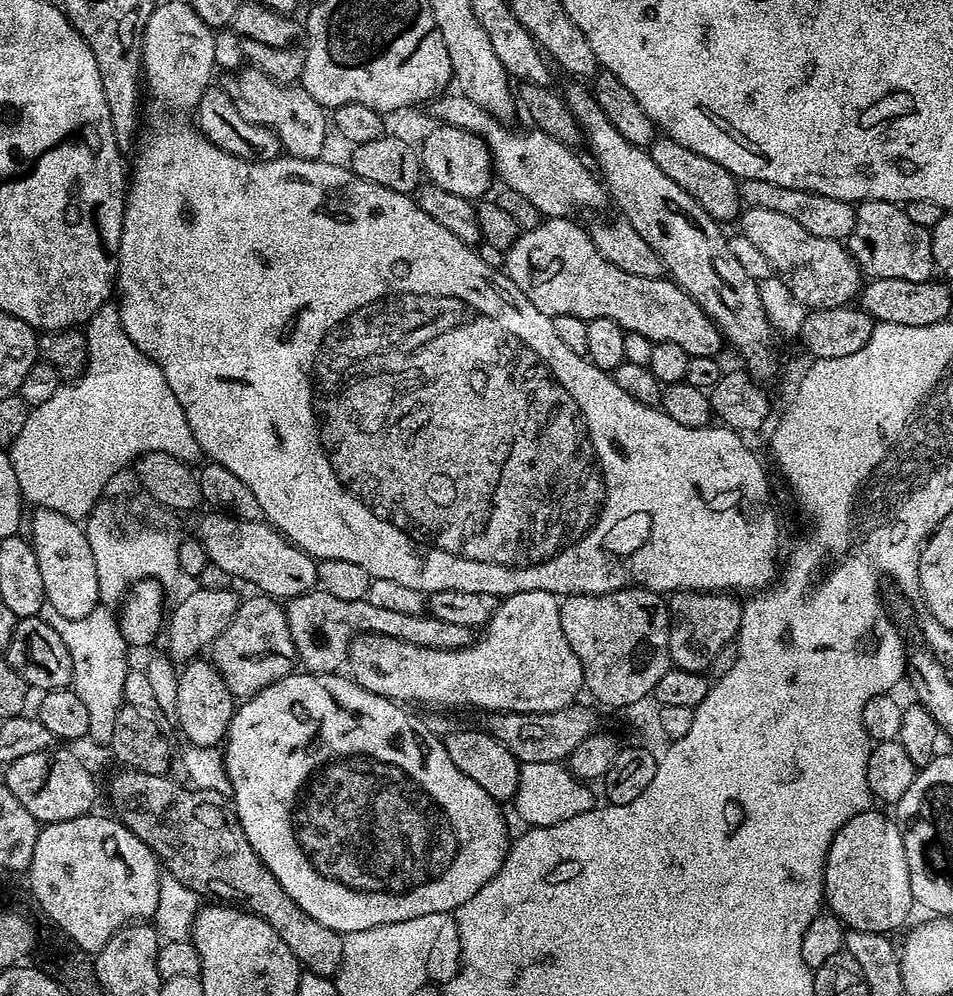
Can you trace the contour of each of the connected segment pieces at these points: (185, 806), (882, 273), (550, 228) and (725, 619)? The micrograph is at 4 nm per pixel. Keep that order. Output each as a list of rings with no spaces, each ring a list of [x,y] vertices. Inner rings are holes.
[[[120,770],[112,780],[111,811],[115,819],[156,853],[157,861],[167,875],[178,878],[201,894],[214,887],[216,880],[221,880],[244,899],[242,904],[247,911],[274,926],[282,942],[290,946],[307,971],[335,977],[342,966],[344,936],[322,926],[322,922],[314,922],[314,918],[282,890],[278,878],[270,874],[254,846],[250,846],[229,797],[210,789],[183,788],[170,779],[167,775]]]
[[[861,200],[855,205],[856,221],[854,230],[848,235],[847,249],[852,253],[857,266],[865,277],[881,280],[882,278],[906,278],[906,282],[922,282],[933,279],[937,271],[932,253],[932,233],[927,228],[917,226],[904,213],[899,203],[891,200]]]
[[[548,218],[536,228],[521,231],[520,236],[511,244],[504,257],[502,268],[508,279],[514,286],[518,286],[518,290],[522,290],[522,294],[526,294],[526,298],[530,298],[530,302],[534,302],[534,306],[538,306],[538,310],[542,310],[542,314],[551,317],[574,314],[574,318],[582,318],[587,321],[594,318],[610,318],[614,322],[618,322],[618,326],[622,326],[625,332],[637,332],[654,342],[678,342],[678,346],[682,346],[682,350],[686,350],[691,357],[716,356],[719,353],[720,344],[722,345],[720,330],[716,327],[716,323],[700,309],[698,302],[694,302],[694,298],[690,298],[690,294],[686,294],[671,279],[638,278],[638,274],[626,274],[626,270],[618,270],[618,266],[614,266],[614,262],[606,262],[606,258],[602,258],[602,254],[594,246],[591,235],[585,229],[583,232],[574,221],[575,219],[572,218]]]
[[[680,590],[671,597],[680,612],[670,614],[670,658],[675,667],[707,673],[722,646],[737,639],[744,609],[735,595],[727,592]]]

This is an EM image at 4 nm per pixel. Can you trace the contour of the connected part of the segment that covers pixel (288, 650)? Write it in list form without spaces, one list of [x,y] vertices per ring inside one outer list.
[[[252,595],[256,596],[241,599],[230,626],[218,634],[210,649],[212,663],[236,698],[257,696],[266,686],[292,675],[298,668],[294,638],[290,638],[290,626],[284,613],[285,605],[270,596]]]

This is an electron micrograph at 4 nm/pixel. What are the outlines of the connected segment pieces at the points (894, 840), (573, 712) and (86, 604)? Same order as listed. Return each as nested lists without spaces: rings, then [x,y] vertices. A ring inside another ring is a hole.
[[[875,810],[866,811],[850,818],[850,822],[846,822],[842,830],[834,834],[824,867],[824,902],[827,911],[839,918],[848,930],[892,934],[895,928],[903,926],[908,911],[914,908],[914,901],[900,825],[891,815],[883,816]]]
[[[573,702],[562,710],[553,712],[494,712],[487,717],[486,731],[502,742],[514,754],[521,765],[526,763],[561,763],[567,761],[586,738],[597,732],[595,707],[587,708],[581,702]]]
[[[36,508],[32,516],[30,543],[42,570],[42,586],[47,607],[62,618],[86,618],[101,603],[98,572],[85,529],[69,516]]]

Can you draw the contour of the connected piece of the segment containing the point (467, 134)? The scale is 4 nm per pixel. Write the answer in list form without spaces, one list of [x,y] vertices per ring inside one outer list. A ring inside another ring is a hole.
[[[441,123],[431,129],[419,153],[423,175],[442,190],[471,202],[479,201],[493,191],[492,155],[483,138],[476,136],[470,130],[462,130],[456,126]]]

